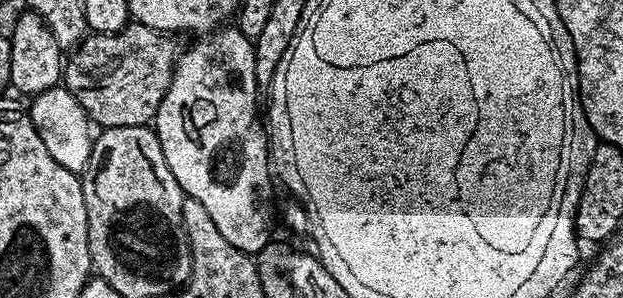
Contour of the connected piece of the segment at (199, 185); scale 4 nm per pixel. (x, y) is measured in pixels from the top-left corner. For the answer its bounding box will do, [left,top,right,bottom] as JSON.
[153,27,272,255]

